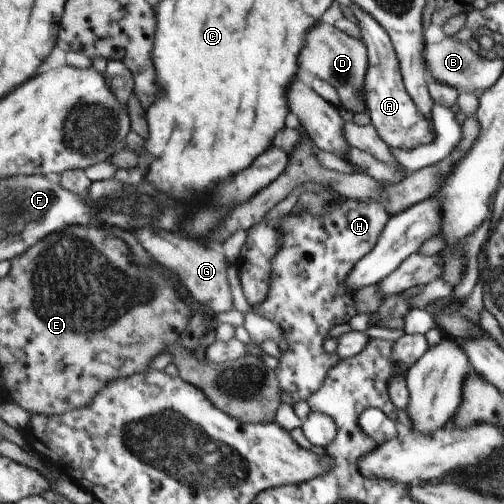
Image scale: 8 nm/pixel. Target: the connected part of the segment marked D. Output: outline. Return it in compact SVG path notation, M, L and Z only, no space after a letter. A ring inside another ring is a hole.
M321 22L315 26L315 30L311 30L311 38L307 38L303 54L299 54L299 66L309 70L315 77L330 82L341 100L347 99L350 93L358 99L362 92L365 70L369 68L369 53L366 45L358 38L339 30L334 24Z

